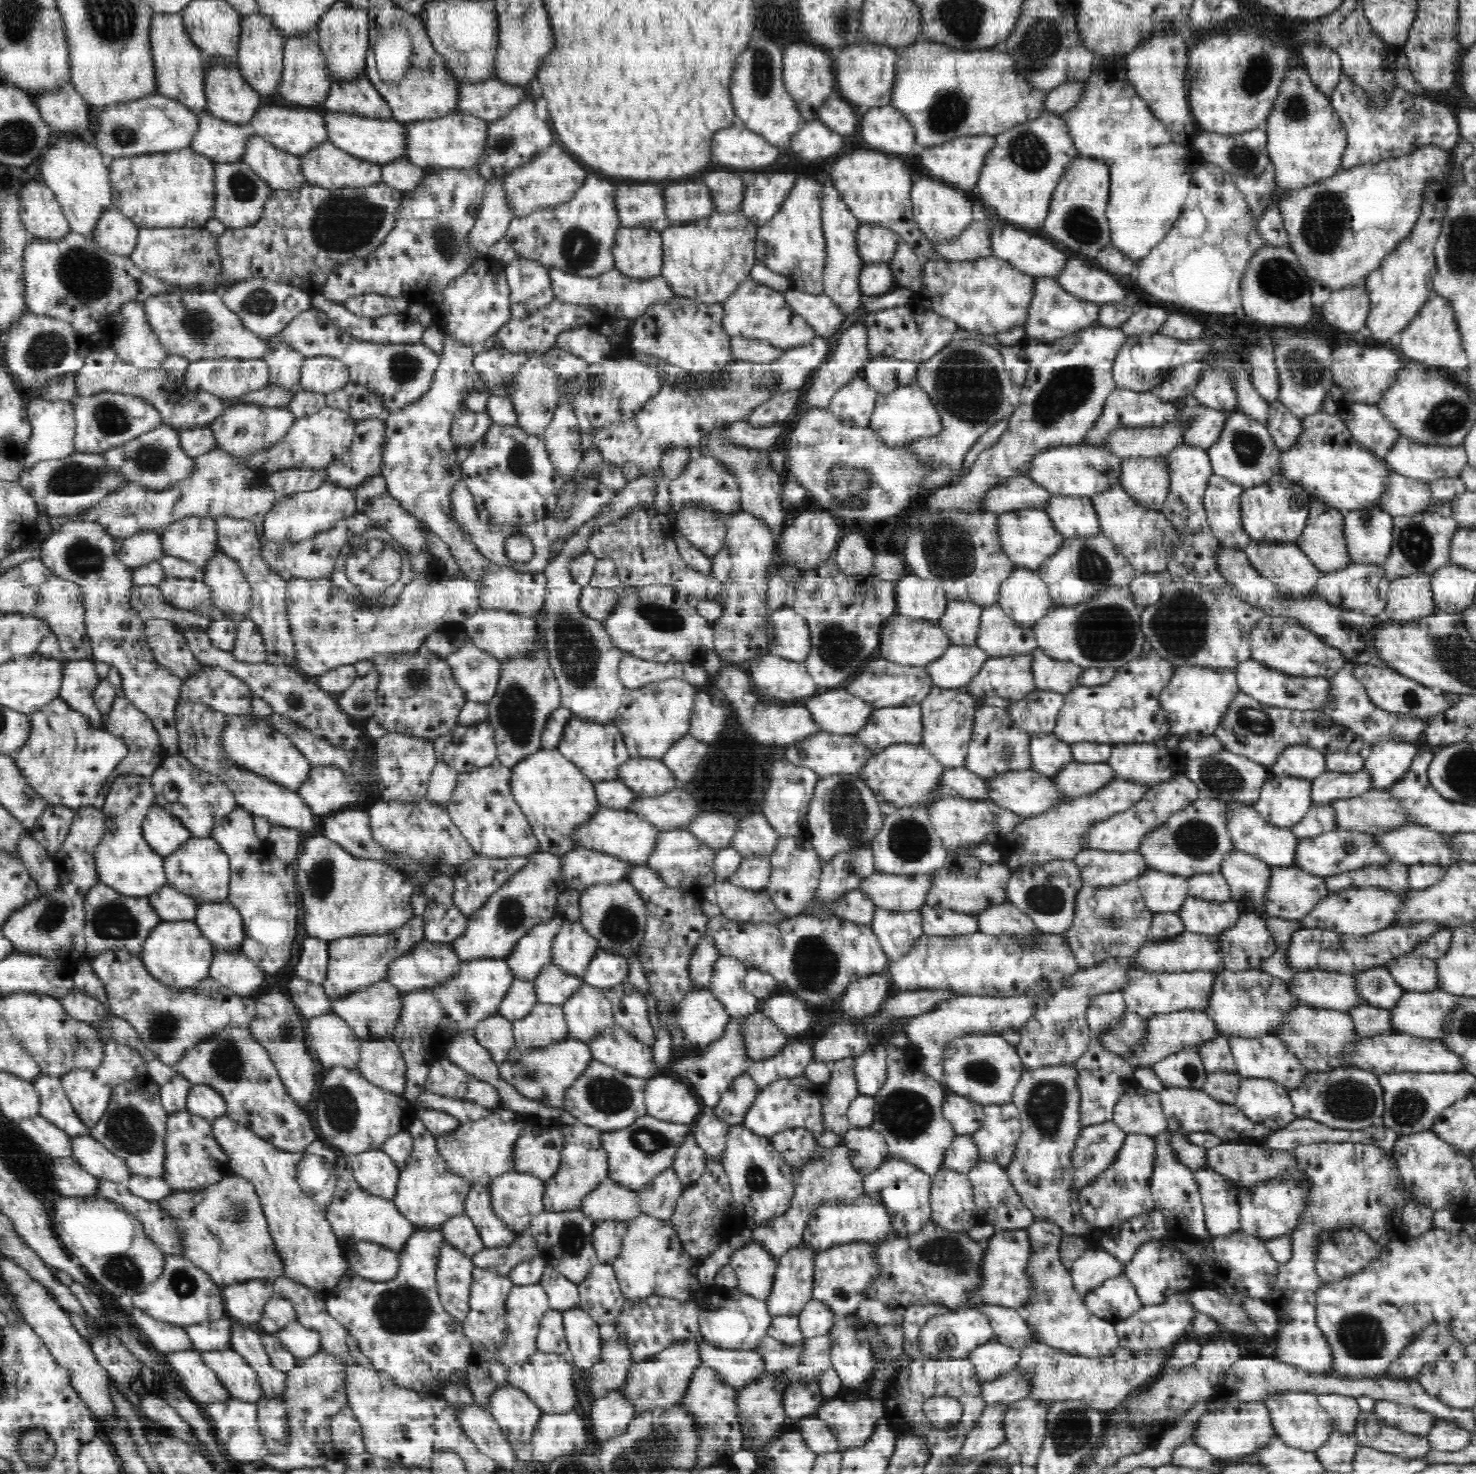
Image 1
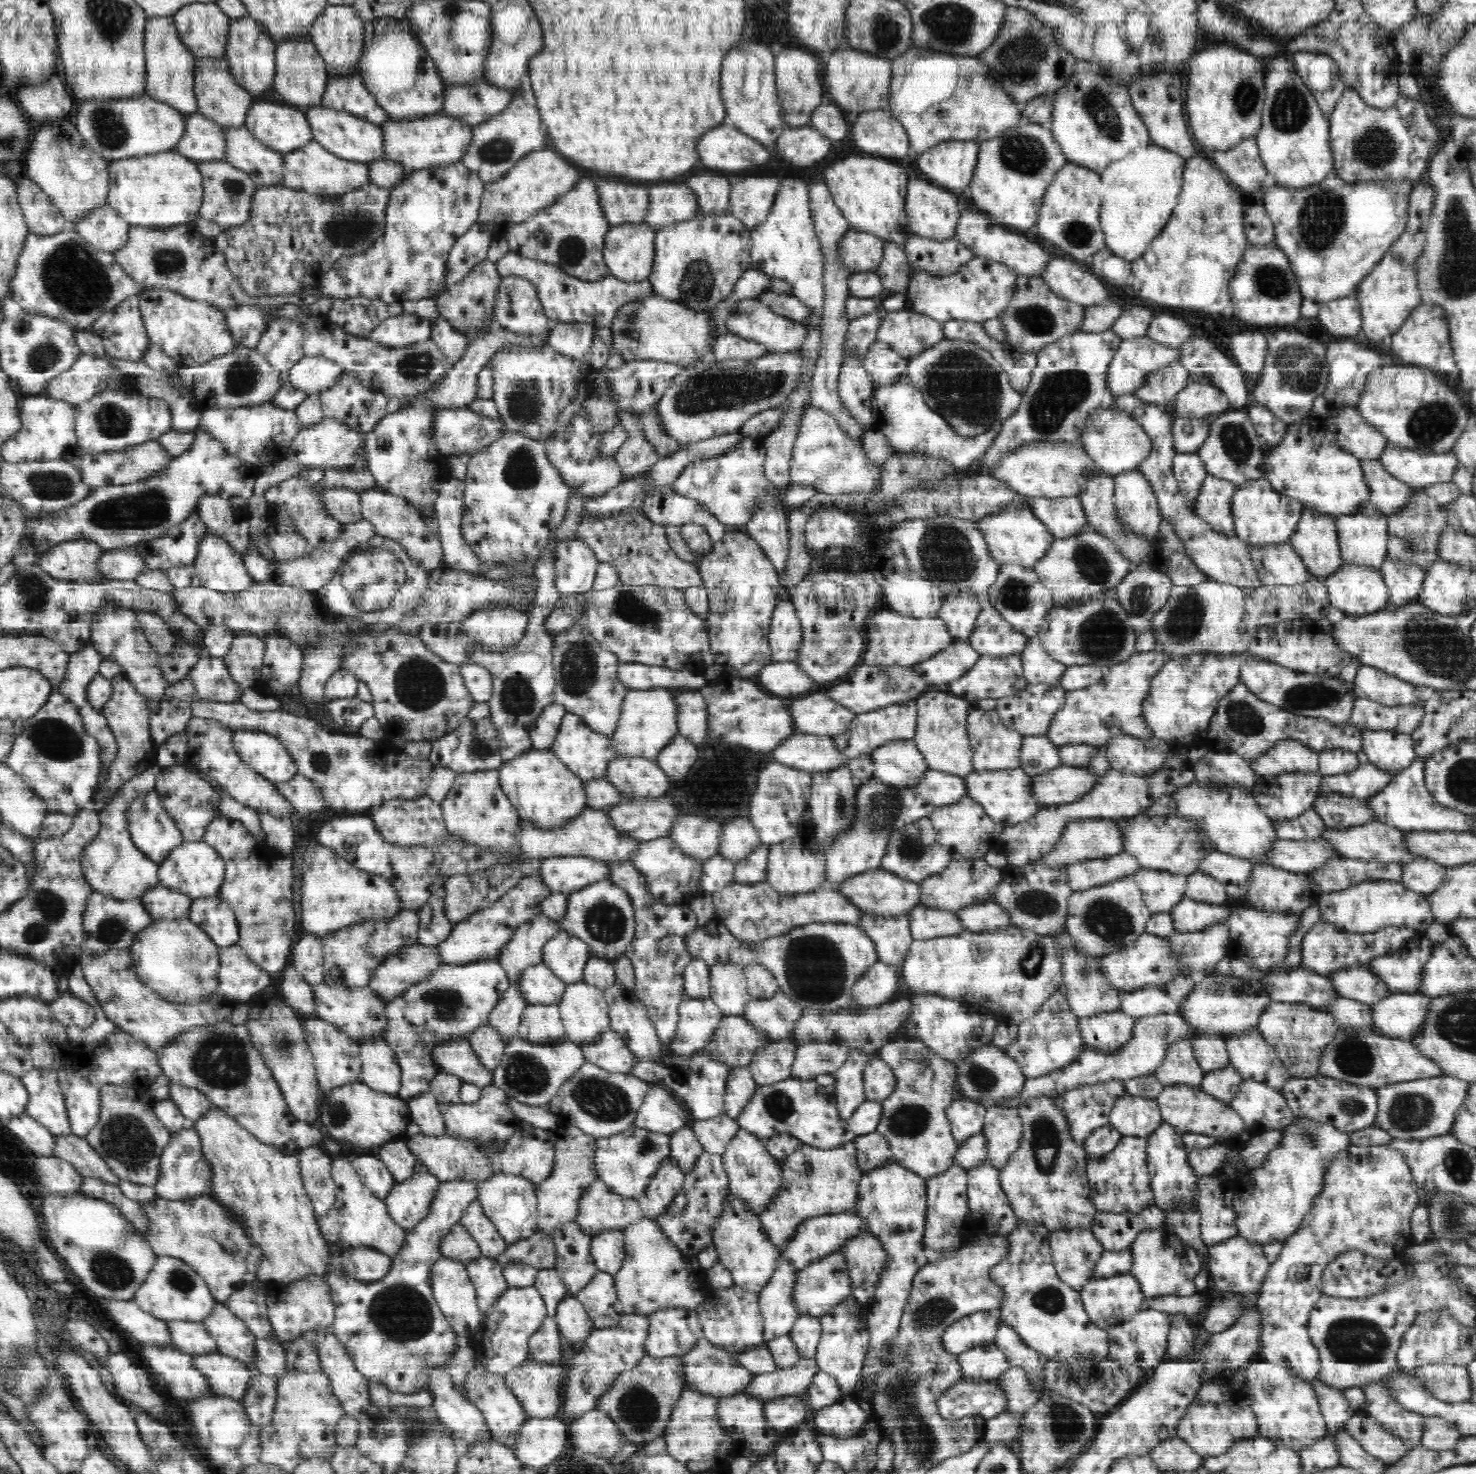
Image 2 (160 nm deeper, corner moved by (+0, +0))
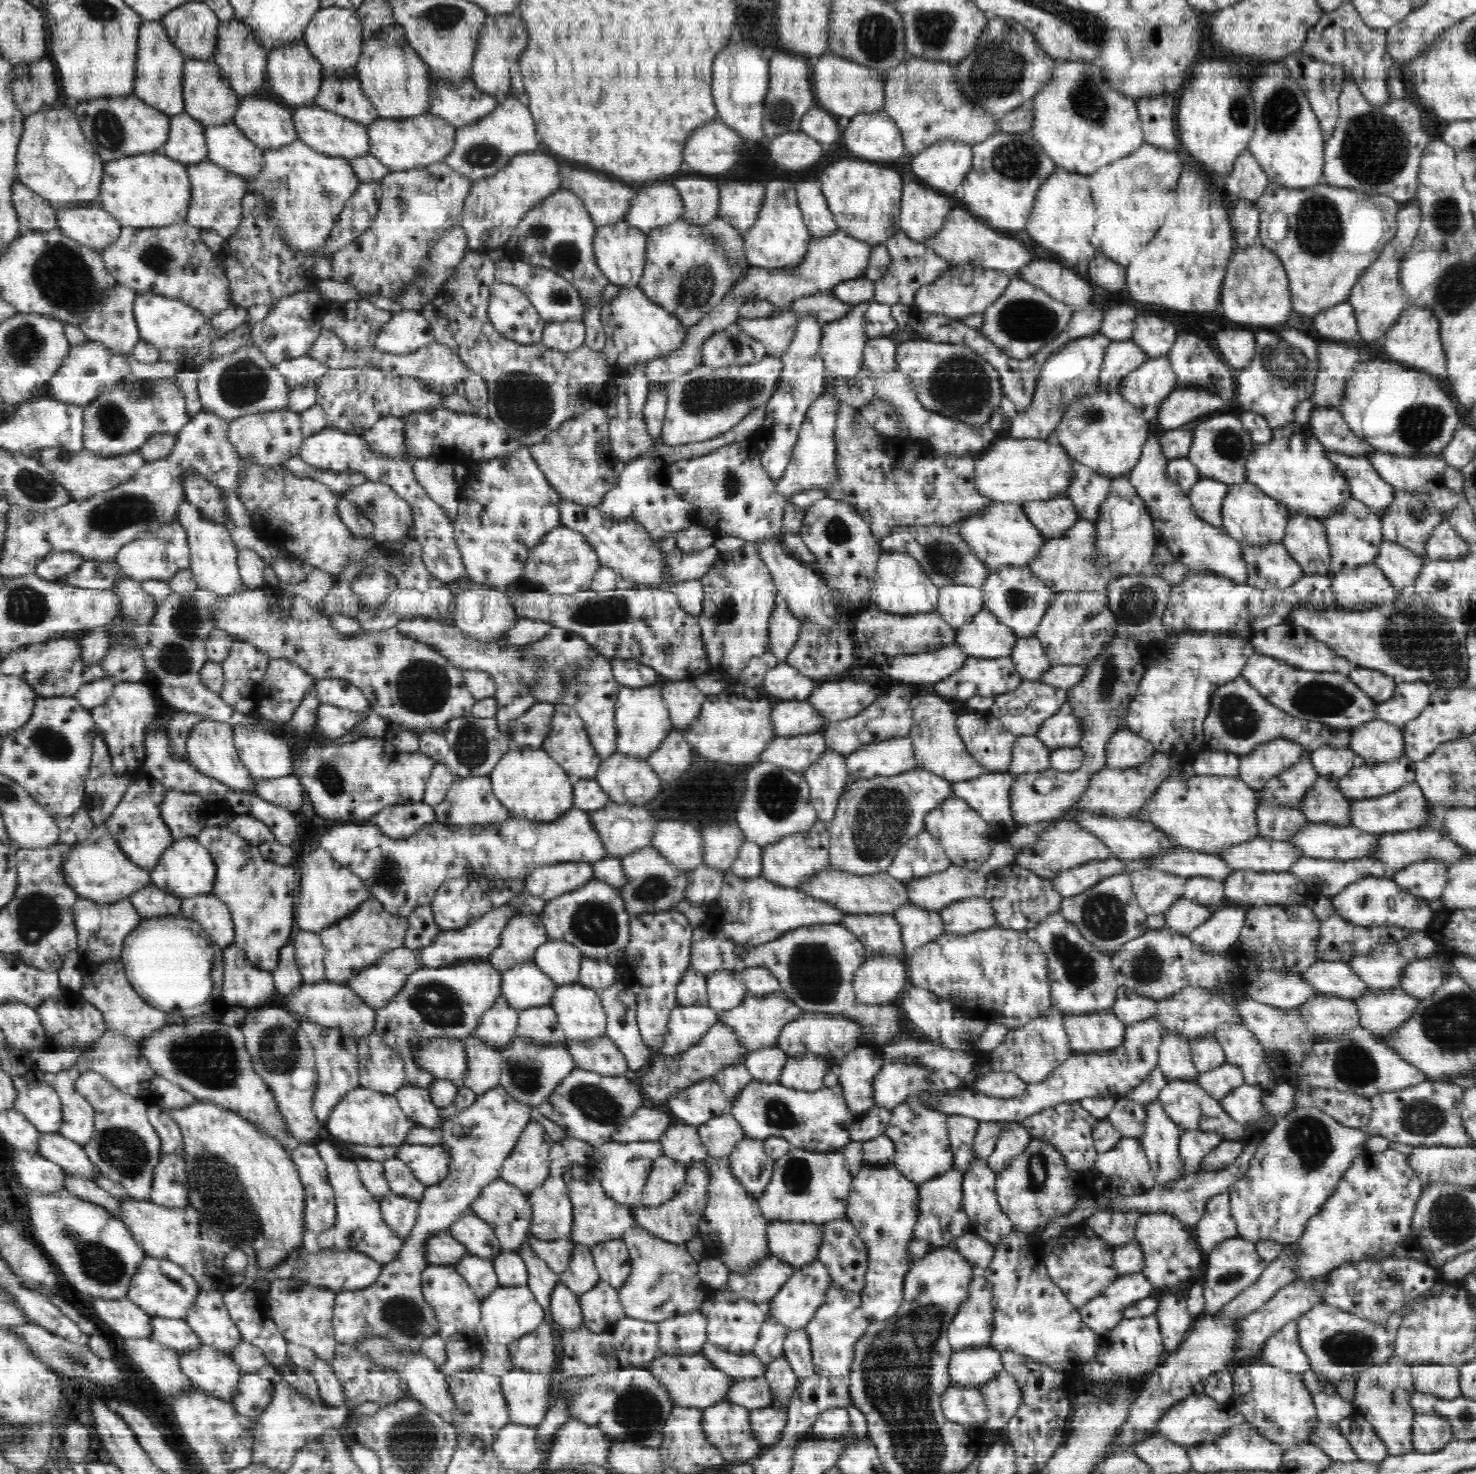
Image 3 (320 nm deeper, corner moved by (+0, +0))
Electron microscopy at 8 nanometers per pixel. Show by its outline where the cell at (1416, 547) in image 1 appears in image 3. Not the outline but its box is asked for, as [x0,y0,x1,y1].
[1380,490,1444,556]

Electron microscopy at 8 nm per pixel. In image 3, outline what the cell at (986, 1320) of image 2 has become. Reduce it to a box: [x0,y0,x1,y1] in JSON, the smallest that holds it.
[947,1273,994,1350]

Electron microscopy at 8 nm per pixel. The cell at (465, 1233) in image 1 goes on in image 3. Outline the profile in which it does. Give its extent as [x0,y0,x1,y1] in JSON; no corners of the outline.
[426,1231,469,1265]

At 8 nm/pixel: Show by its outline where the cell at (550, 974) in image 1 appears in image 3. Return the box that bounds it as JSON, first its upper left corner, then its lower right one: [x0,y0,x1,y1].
[501,962,557,1011]

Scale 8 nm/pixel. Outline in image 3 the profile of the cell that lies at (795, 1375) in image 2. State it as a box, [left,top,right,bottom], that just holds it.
[724,1376,773,1409]

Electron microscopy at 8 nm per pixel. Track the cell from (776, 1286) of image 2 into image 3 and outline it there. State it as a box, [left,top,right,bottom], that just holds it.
[752,1317,787,1367]

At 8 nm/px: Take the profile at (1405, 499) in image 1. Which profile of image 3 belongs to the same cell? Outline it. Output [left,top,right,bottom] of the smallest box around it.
[1327,451,1396,514]

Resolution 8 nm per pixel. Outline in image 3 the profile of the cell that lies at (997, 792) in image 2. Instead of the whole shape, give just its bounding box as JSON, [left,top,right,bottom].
[952,772,1017,839]

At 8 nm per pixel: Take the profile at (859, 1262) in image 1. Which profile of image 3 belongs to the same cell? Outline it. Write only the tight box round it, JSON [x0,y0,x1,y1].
[766,1260,834,1332]

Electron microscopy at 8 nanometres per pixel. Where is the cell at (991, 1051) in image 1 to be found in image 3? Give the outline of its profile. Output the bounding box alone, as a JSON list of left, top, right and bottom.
[972,1072,1027,1099]

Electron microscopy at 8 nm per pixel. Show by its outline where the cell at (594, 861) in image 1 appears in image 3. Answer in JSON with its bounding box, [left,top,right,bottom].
[523,862,593,902]

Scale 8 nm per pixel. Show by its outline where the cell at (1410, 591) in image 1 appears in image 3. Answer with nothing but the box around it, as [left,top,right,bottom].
[1373,540,1425,591]

